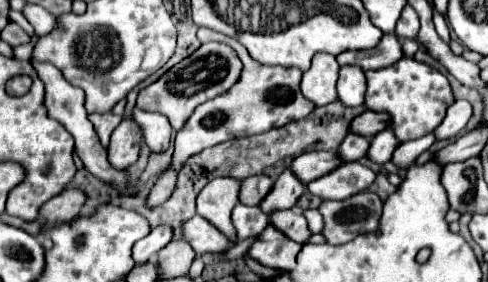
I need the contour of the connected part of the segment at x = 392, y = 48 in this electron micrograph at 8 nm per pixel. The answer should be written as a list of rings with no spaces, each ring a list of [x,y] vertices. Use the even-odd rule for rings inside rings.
[[[384,34],[376,48],[342,52],[336,56],[336,60],[340,66],[358,64],[362,70],[378,70],[378,68],[386,68],[386,66],[398,62],[398,58],[402,58],[402,56],[404,56],[404,52],[402,52],[402,44],[400,44],[398,36]]]

